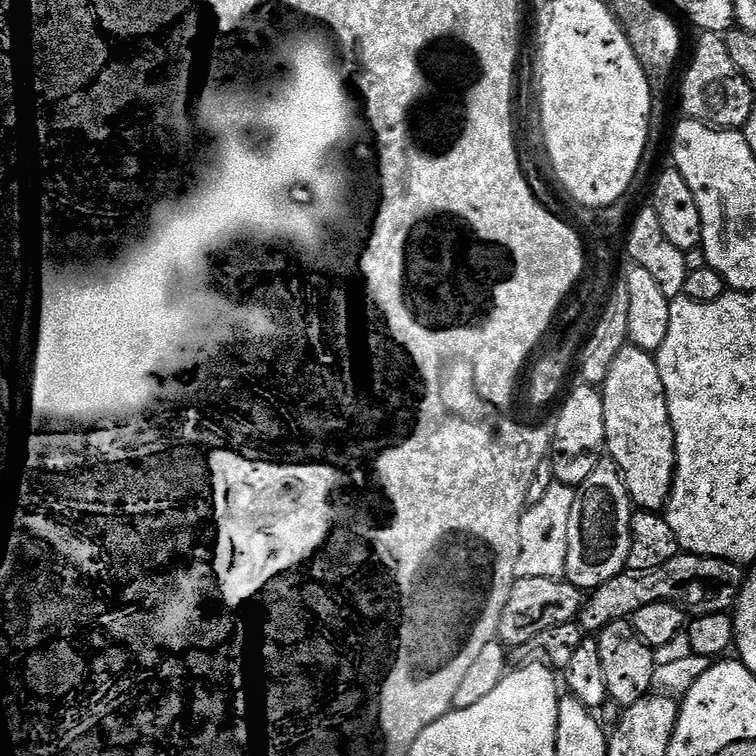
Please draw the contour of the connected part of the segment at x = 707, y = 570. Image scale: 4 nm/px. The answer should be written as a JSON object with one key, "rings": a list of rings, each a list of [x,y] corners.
{"rings":[[[681,551],[666,566],[649,572],[617,571],[609,580],[602,582],[585,599],[580,610],[578,623],[585,633],[598,634],[610,622],[618,622],[632,617],[642,606],[654,602],[676,604],[685,613],[697,616],[713,616],[723,612],[731,613],[744,585],[745,569],[733,560],[723,560],[713,556],[699,556],[693,552]]]}

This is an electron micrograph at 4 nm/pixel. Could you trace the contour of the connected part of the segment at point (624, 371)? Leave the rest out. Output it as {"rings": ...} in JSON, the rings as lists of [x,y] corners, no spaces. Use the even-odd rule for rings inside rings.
{"rings":[[[625,346],[614,358],[614,366],[610,366],[602,395],[604,444],[611,463],[624,477],[623,491],[628,492],[639,511],[663,513],[668,507],[676,473],[676,443],[655,355]]]}

